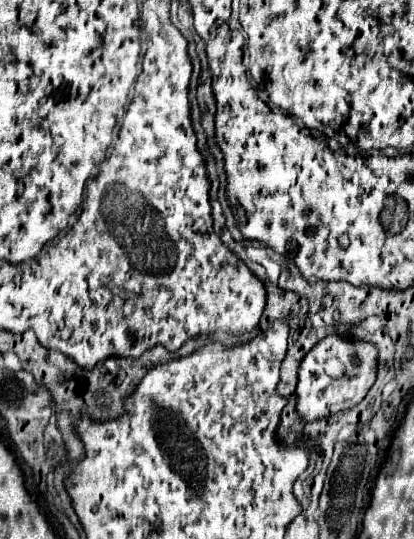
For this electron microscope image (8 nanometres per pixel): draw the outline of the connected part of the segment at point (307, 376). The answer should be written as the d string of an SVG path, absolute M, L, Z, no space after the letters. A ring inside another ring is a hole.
M336 334L320 340L304 358L298 368L298 386L296 386L296 412L304 422L318 422L332 414L350 410L362 402L366 392L376 380L376 348L368 342L350 342ZM326 358L338 358L344 366L342 378L332 378L326 374Z

